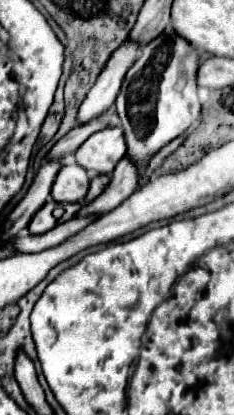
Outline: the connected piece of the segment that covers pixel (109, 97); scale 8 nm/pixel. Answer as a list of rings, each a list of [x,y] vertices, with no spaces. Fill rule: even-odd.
[[[123,42],[113,52],[113,56],[107,60],[107,68],[103,68],[95,86],[89,90],[87,98],[79,106],[77,124],[91,122],[93,118],[105,114],[115,104],[115,98],[121,88],[121,80],[123,80],[127,68],[131,68],[131,64],[135,62],[137,54],[139,52],[135,52],[135,48],[127,48],[127,42]]]

